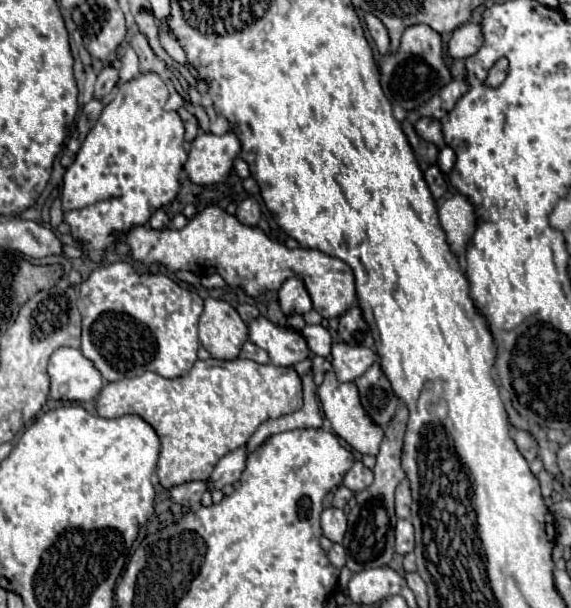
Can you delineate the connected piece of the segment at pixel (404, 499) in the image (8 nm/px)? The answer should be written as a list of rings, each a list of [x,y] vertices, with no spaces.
[[[401,481],[401,485],[395,491],[395,509],[397,517],[409,517],[411,515],[411,489],[407,481]]]

